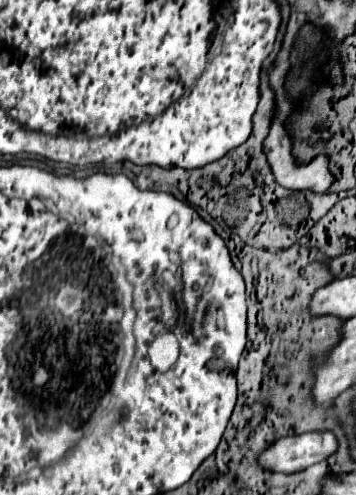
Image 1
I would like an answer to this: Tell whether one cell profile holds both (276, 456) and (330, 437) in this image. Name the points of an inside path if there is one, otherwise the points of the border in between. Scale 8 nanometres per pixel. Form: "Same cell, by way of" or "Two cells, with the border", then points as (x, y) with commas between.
Same cell, by way of (295, 447), (322, 451)

